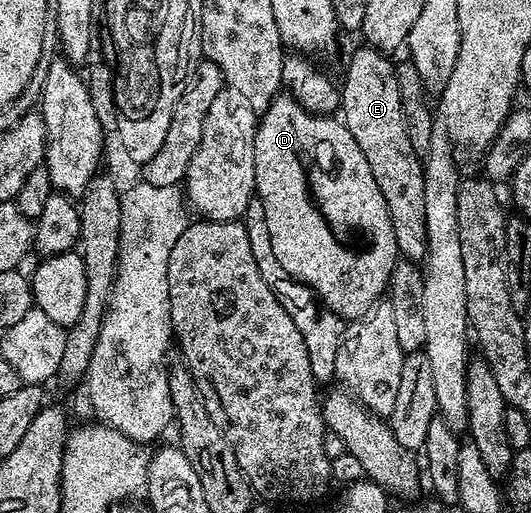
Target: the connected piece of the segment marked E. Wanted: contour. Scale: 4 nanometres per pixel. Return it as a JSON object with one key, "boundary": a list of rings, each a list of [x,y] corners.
{"boundary":[[[362,47],[347,61],[347,74],[341,80],[341,120],[347,130],[357,139],[357,147],[365,159],[369,159],[369,168],[381,195],[385,195],[385,207],[393,223],[393,235],[397,239],[400,254],[407,259],[423,259],[427,256],[427,232],[425,231],[425,183],[423,182],[424,162],[415,153],[406,134],[405,115],[402,114],[401,91],[398,87],[398,75],[392,58],[379,49]]]}

